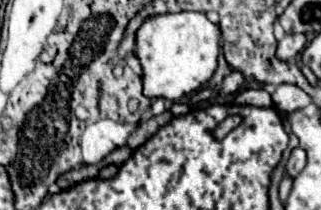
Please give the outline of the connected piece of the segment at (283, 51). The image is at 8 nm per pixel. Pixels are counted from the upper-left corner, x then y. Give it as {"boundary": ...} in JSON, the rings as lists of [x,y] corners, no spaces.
{"boundary":[[[285,35],[279,45],[277,45],[277,57],[287,61],[287,59],[295,59],[303,49],[305,49],[305,35]]]}

